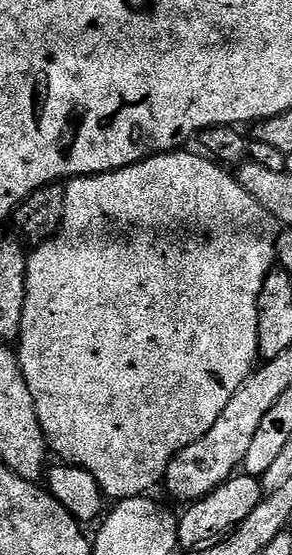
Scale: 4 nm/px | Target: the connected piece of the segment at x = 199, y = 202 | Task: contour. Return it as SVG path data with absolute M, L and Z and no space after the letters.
M186 152L155 153L152 157L145 157L142 161L137 161L126 167L120 167L114 171L96 173L87 177L69 178L65 182L66 198L64 199L62 222L59 223L56 232L45 238L39 244L42 246L35 253L33 250L28 257L26 302L24 303L24 315L22 316L22 332L16 342L18 361L22 365L24 379L28 379L28 391L32 391L32 399L36 403L38 418L42 424L42 430L46 436L49 448L53 452L55 449L62 456L59 458L63 462L79 465L81 469L86 469L91 473L107 498L114 497L113 499L121 499L149 494L151 492L150 488L157 481L159 484L165 478L166 468L170 466L170 460L184 447L196 443L196 439L200 439L205 435L216 423L216 419L220 419L224 407L228 407L228 399L232 399L232 395L236 395L236 391L244 383L244 379L248 379L251 373L254 372L256 362L259 360L258 300L260 299L260 291L264 287L264 279L276 265L276 237L273 232L270 234L270 225L272 226L271 218L264 211L264 207L260 207L260 203L256 203L256 199L252 199L252 195L248 195L248 191L244 191L244 187L240 187L237 176L229 168L223 167L219 162L203 155L201 152L198 152L199 154Z

